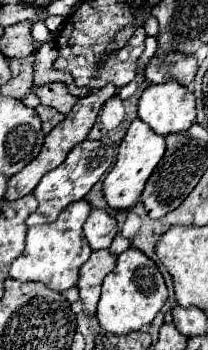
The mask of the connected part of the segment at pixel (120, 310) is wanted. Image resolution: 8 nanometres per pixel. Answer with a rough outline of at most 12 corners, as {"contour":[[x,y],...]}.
{"contour":[[140,250],[118,256],[96,318],[104,332],[148,326],[168,290]]}

